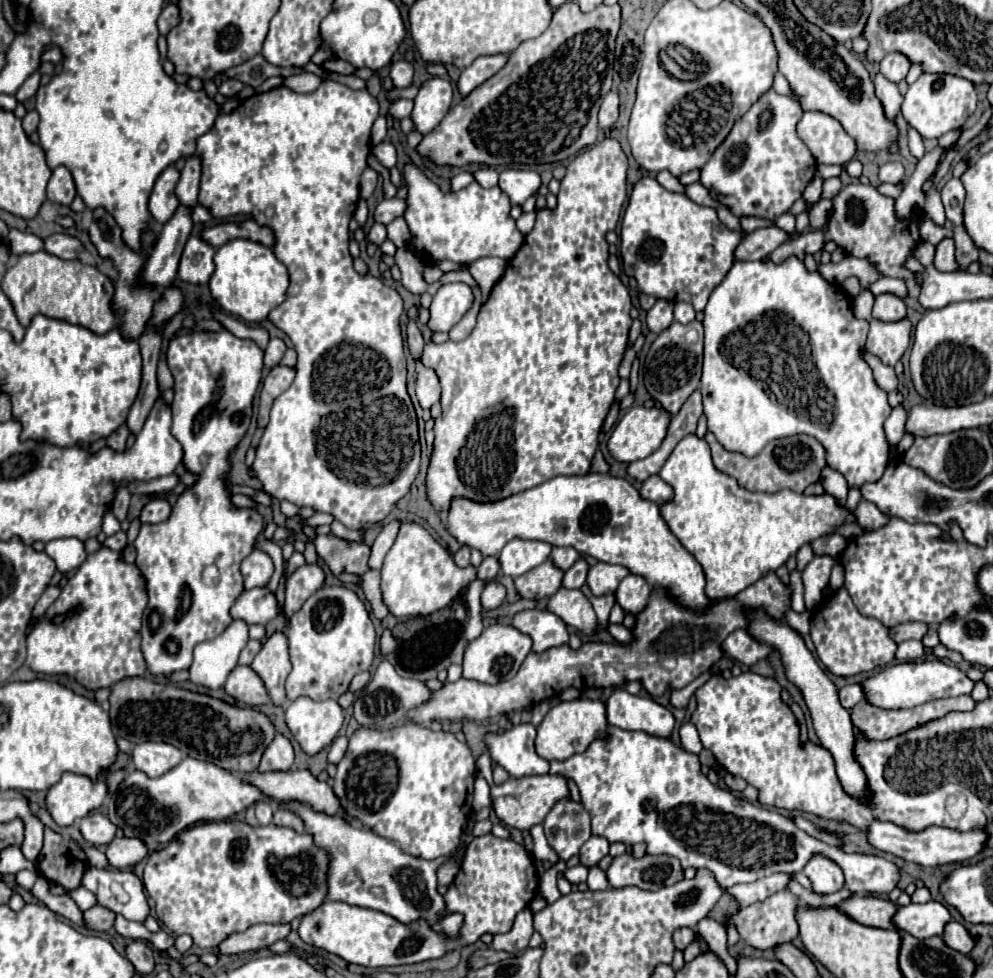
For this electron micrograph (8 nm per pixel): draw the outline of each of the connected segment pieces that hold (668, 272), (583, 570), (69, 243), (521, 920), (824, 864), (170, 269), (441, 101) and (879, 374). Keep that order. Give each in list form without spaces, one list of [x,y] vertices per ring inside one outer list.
[[[642,177],[634,185],[628,207],[625,208],[622,216],[622,225],[620,225],[620,253],[622,253],[624,273],[638,281],[638,287],[642,293],[652,295],[656,299],[672,301],[672,303],[686,301],[694,305],[696,311],[704,309],[708,301],[708,293],[712,293],[712,289],[716,287],[716,281],[724,277],[724,269],[732,265],[734,249],[738,247],[740,241],[742,241],[742,235],[726,229],[716,217],[716,211],[712,207],[696,205],[684,193],[666,191],[652,177]]]
[[[578,559],[562,577],[562,587],[566,589],[580,589],[586,583],[586,573],[588,573],[588,565],[586,561]]]
[[[56,233],[44,239],[44,251],[56,255],[60,259],[74,259],[78,251],[82,251],[82,243],[66,233]]]
[[[524,909],[516,915],[516,921],[514,921],[514,927],[512,931],[504,933],[504,935],[496,935],[494,937],[494,943],[492,947],[496,951],[508,951],[508,953],[520,953],[528,947],[528,941],[534,933],[534,927],[532,927],[532,911],[530,909]]]
[[[812,857],[804,867],[804,875],[810,879],[816,893],[836,893],[844,887],[844,875],[838,865],[832,865],[826,857]]]
[[[178,209],[174,217],[160,229],[160,245],[152,249],[152,257],[148,257],[148,265],[142,273],[144,283],[168,287],[174,281],[190,229],[192,219],[188,209]]]
[[[432,77],[418,87],[414,97],[414,109],[410,113],[416,131],[422,135],[436,129],[452,105],[452,83],[440,77]]]
[[[868,351],[864,353],[864,359],[866,359],[868,365],[872,367],[872,371],[874,371],[874,381],[876,381],[876,385],[878,385],[880,389],[884,389],[884,391],[894,391],[894,389],[898,387],[898,377],[896,377],[896,373],[894,373],[892,367],[886,367],[886,365],[880,363],[876,357],[872,357]]]

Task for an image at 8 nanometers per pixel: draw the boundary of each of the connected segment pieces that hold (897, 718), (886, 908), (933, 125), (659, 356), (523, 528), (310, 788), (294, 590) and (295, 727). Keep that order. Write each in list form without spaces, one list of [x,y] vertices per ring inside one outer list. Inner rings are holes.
[[[960,695],[960,697],[948,697],[948,699],[936,699],[936,701],[930,701],[930,703],[924,703],[924,705],[918,705],[918,707],[912,707],[912,709],[896,709],[896,711],[888,711],[888,709],[876,709],[874,705],[868,705],[866,701],[860,701],[858,705],[854,705],[850,709],[850,715],[852,715],[852,723],[854,727],[866,737],[866,739],[892,739],[900,733],[906,733],[908,729],[914,729],[918,725],[924,725],[936,717],[942,717],[944,713],[950,713],[950,711],[968,711],[968,709],[974,709],[974,699],[970,695]]]
[[[850,897],[844,899],[840,905],[836,905],[840,913],[844,913],[850,919],[856,919],[856,923],[866,927],[878,927],[878,929],[890,929],[892,913],[896,913],[896,905],[878,897]]]
[[[922,73],[904,95],[902,115],[926,139],[938,139],[944,133],[958,129],[976,109],[976,91],[968,79],[956,75],[930,75]]]
[[[674,321],[668,329],[664,329],[656,341],[652,343],[646,361],[644,361],[644,385],[648,393],[670,413],[676,415],[682,403],[698,389],[700,373],[702,373],[702,341],[704,331],[702,323],[678,323]]]
[[[600,473],[554,477],[492,505],[476,505],[464,499],[452,501],[452,509],[442,521],[462,545],[478,549],[484,557],[498,557],[500,549],[516,537],[538,539],[550,545],[574,547],[578,553],[602,563],[622,565],[630,573],[644,577],[654,589],[664,589],[680,607],[696,613],[704,613],[716,603],[704,593],[706,577],[702,565],[672,535],[660,515],[660,507],[644,501],[626,479]]]
[[[254,771],[244,775],[244,779],[278,801],[296,799],[312,805],[312,809],[324,809],[324,813],[344,813],[340,805],[336,805],[332,787],[312,777],[310,771],[280,771],[264,775]]]
[[[304,565],[296,569],[286,581],[286,603],[284,617],[290,617],[304,605],[304,601],[326,583],[326,573],[320,565]]]
[[[294,699],[286,709],[286,725],[306,755],[316,755],[328,747],[344,723],[344,711],[338,701]]]

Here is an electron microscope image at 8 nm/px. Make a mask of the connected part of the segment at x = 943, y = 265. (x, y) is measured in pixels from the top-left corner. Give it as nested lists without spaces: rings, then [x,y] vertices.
[[[946,237],[938,243],[934,265],[938,271],[958,271],[958,265],[954,259],[954,241],[952,239]]]

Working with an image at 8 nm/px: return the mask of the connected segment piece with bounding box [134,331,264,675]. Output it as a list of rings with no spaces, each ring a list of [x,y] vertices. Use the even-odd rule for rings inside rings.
[[[230,331],[224,333],[194,333],[182,335],[168,345],[168,367],[174,375],[172,401],[172,435],[184,447],[184,465],[198,473],[198,483],[184,491],[176,501],[168,521],[158,525],[142,525],[134,547],[138,551],[136,565],[146,579],[148,607],[142,617],[142,653],[152,675],[170,675],[174,671],[190,669],[192,649],[212,637],[218,637],[230,623],[230,607],[244,591],[240,577],[240,561],[254,549],[258,533],[264,529],[262,517],[254,509],[234,509],[226,493],[226,471],[230,467],[228,455],[244,437],[250,417],[252,401],[262,377],[264,351],[252,339],[238,339]],[[208,455],[208,463],[202,457]],[[208,567],[208,585],[202,581],[202,571]]]

